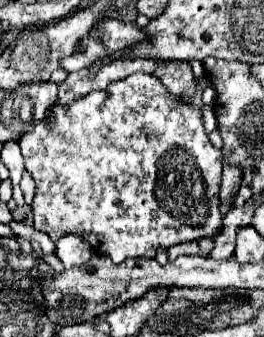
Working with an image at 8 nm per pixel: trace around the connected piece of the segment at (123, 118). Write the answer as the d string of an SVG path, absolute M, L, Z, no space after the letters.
M143 72L131 74L125 80L109 84L101 92L91 92L89 96L73 102L67 110L57 104L53 112L55 112L55 118L53 118L51 128L47 128L45 122L39 122L33 132L23 134L21 140L19 140L27 172L35 180L35 200L33 200L33 206L31 206L33 216L35 216L33 226L37 230L47 232L53 242L57 242L61 236L77 234L77 236L85 238L93 246L95 252L107 254L115 264L121 264L127 258L155 258L159 248L167 250L175 244L193 242L193 240L199 240L199 238L213 238L217 232L221 232L221 222L223 222L223 214L219 212L219 206L221 206L219 188L221 188L221 170L223 170L221 150L217 150L211 144L211 140L205 132L205 126L203 126L201 110L195 108L195 106L189 106L189 104L181 102L177 96L169 94L169 90L161 84L161 80L155 74L143 74Z

